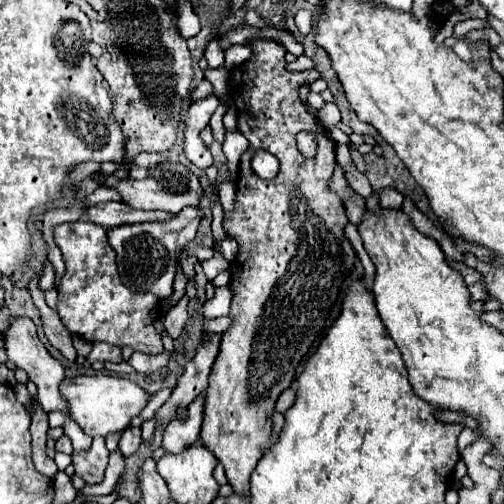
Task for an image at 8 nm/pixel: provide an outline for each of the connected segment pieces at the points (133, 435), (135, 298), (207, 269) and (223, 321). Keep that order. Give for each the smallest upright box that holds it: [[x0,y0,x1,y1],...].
[[119,428,141,458],[53,220,163,354],[201,252,230,281],[203,316,231,332]]

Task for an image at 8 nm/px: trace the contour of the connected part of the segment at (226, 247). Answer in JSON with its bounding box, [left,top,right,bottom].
[221,236,237,262]

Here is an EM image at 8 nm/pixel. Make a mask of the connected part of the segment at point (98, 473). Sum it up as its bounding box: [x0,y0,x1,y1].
[73,438,109,484]

